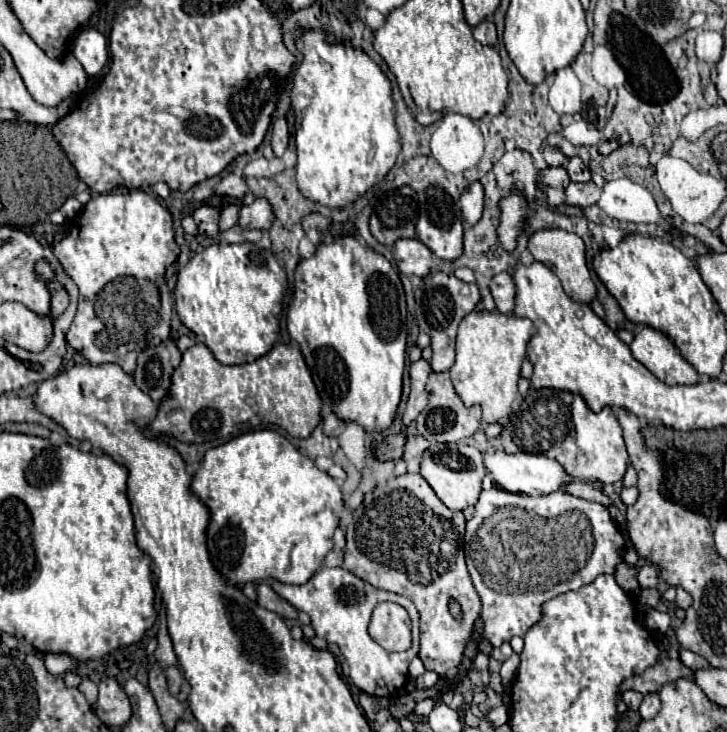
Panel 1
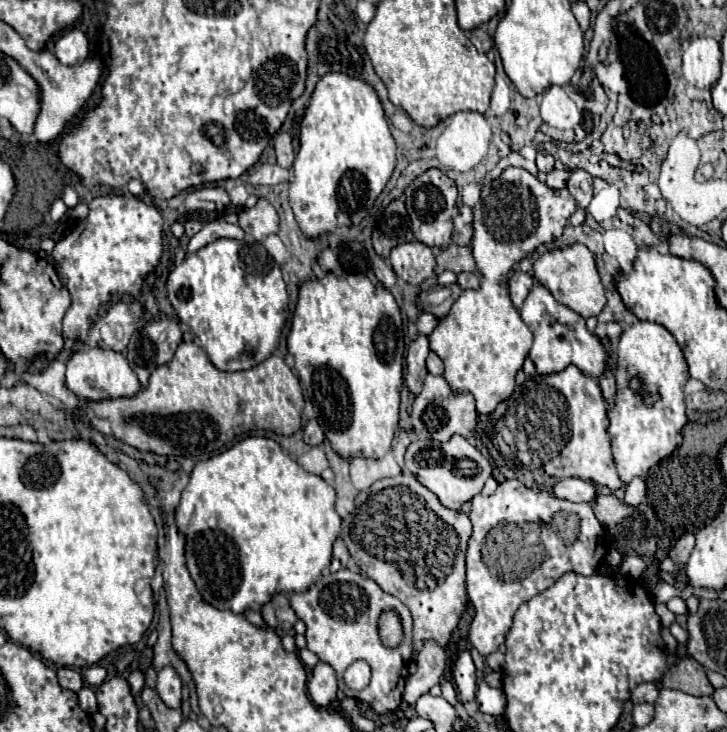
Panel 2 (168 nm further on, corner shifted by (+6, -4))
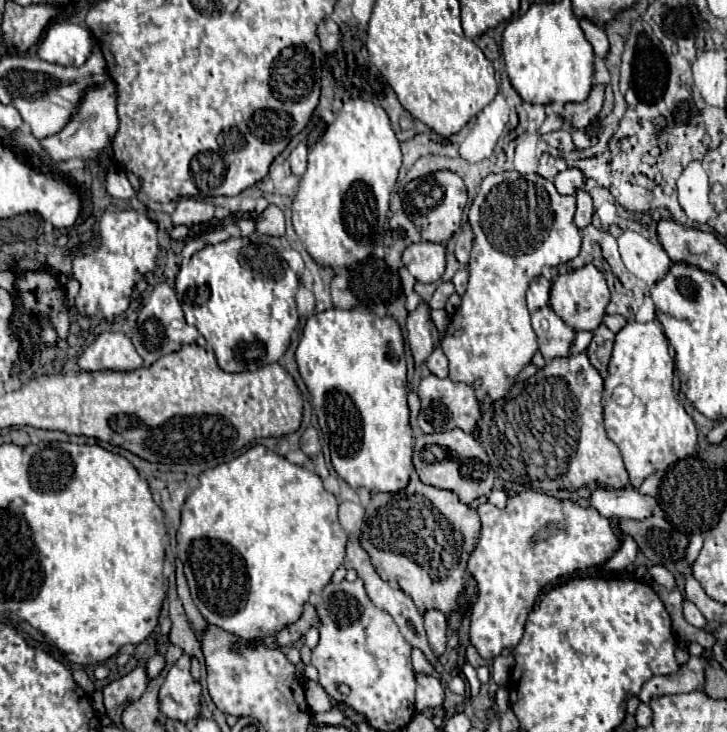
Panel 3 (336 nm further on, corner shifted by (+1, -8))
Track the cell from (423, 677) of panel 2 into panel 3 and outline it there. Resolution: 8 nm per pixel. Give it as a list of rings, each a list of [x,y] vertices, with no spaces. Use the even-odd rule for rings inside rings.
[[[427,610],[425,612],[425,630],[431,648],[435,650],[437,656],[445,652],[445,642],[447,642],[447,618],[441,610]]]

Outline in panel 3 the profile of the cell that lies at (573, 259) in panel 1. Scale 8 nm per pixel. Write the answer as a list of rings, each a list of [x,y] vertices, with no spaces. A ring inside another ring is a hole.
[[[587,264],[585,268],[575,270],[575,272],[563,274],[563,276],[559,276],[553,282],[553,288],[551,288],[551,308],[575,332],[581,332],[581,330],[593,332],[603,322],[607,304],[609,304],[607,282],[601,276],[601,272],[597,272],[597,268],[593,268],[591,264]]]

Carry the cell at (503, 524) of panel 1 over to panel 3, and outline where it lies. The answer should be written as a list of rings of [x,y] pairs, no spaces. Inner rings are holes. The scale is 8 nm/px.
[[[525,490],[507,500],[507,506],[501,510],[493,504],[481,504],[477,508],[481,518],[481,540],[469,556],[467,568],[477,580],[477,602],[471,612],[471,644],[477,648],[479,656],[485,660],[493,660],[501,654],[503,648],[515,648],[523,636],[527,614],[531,612],[535,598],[541,588],[545,588],[551,580],[573,574],[577,570],[593,568],[605,560],[609,560],[621,546],[621,540],[611,530],[611,522],[601,516],[593,506],[581,508],[571,500],[559,500],[547,496],[543,492]]]

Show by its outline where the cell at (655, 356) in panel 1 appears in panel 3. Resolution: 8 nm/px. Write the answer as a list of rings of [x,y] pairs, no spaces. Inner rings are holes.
[[[629,320],[617,334],[613,354],[607,366],[605,376],[605,392],[603,392],[603,418],[607,436],[619,446],[625,468],[629,472],[629,480],[633,488],[639,488],[645,478],[649,478],[657,470],[665,470],[675,462],[693,454],[697,446],[697,430],[691,416],[679,404],[677,394],[673,392],[673,358],[669,356],[667,338],[655,322],[635,322]]]

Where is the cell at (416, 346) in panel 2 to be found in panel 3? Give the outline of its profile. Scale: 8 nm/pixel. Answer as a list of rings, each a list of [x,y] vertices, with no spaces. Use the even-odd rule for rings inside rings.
[[[419,302],[419,306],[407,316],[407,340],[415,358],[415,364],[421,364],[439,344],[439,332],[431,320],[431,306]]]

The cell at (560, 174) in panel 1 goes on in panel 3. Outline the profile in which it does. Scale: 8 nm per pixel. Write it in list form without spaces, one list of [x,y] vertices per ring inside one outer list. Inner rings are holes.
[[[565,168],[555,176],[553,184],[561,194],[575,194],[579,188],[585,186],[585,176],[579,168]]]

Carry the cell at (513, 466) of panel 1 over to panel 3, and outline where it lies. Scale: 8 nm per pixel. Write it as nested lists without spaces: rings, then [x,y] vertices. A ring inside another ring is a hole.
[[[595,488],[591,494],[591,506],[597,508],[605,518],[615,516],[615,518],[645,520],[659,506],[659,500],[655,496],[641,494],[635,488],[621,488],[621,490]]]

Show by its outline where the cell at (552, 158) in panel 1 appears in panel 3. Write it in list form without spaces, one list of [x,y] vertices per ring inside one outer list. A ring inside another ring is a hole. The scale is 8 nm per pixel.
[[[543,154],[541,160],[539,160],[539,170],[537,170],[537,174],[543,176],[543,178],[547,178],[547,180],[553,180],[557,172],[559,172],[559,170],[557,170],[557,166],[555,166],[555,158],[553,158],[551,154]]]

